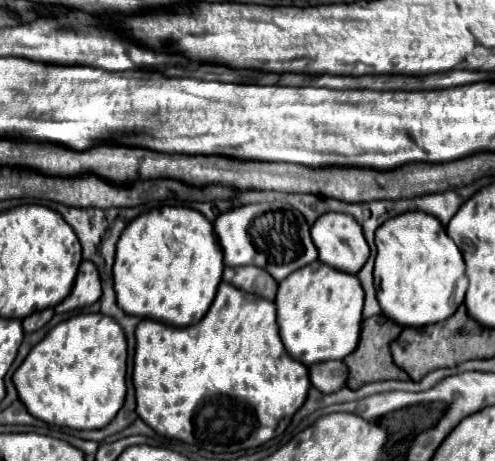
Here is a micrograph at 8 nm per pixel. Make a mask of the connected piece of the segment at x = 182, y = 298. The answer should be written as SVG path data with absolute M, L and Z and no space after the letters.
M161 206L153 208L127 226L127 232L119 238L115 264L113 264L113 282L117 304L123 312L131 316L151 318L171 326L189 326L197 324L205 312L209 310L217 286L221 282L223 272L223 252L217 244L213 224L197 210L183 208L183 206Z

